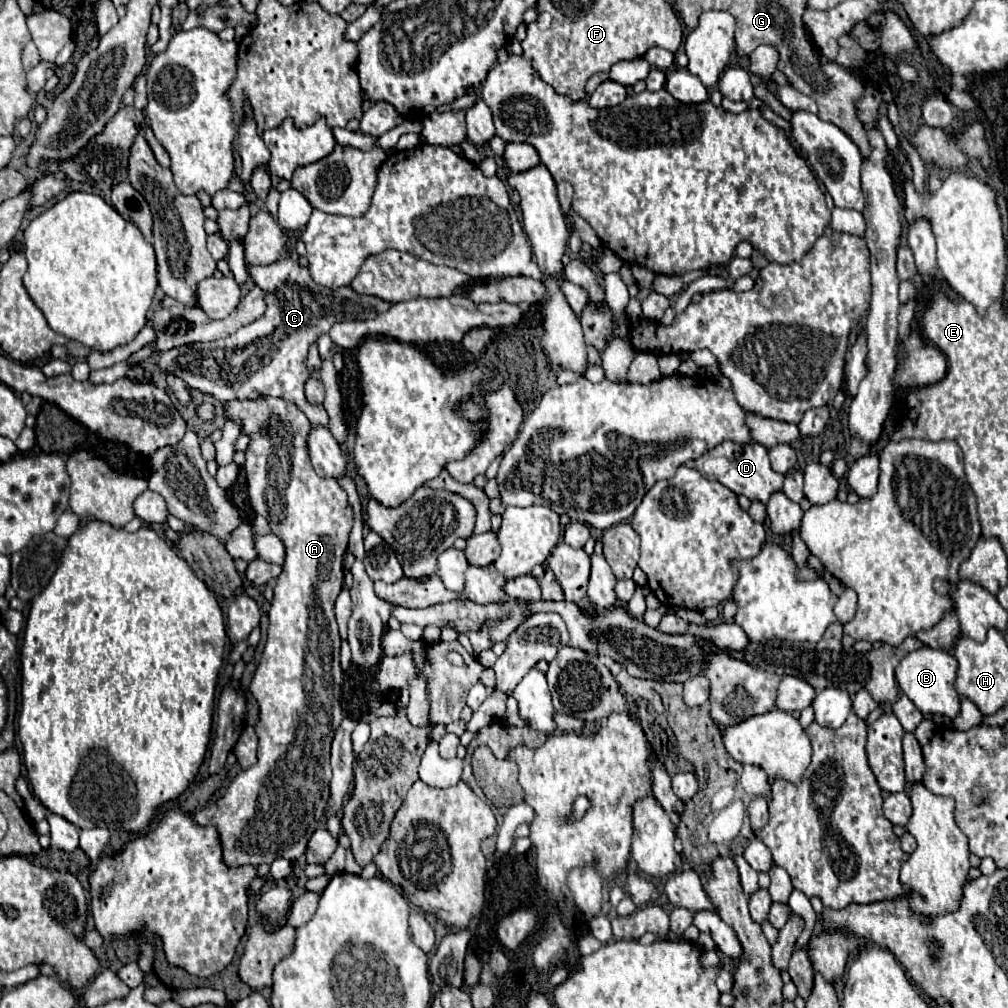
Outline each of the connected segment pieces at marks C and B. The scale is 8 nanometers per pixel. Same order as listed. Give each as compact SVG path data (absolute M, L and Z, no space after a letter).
M289 256L279 258L277 262L269 266L253 266L249 268L249 274L253 276L255 284L267 290L267 312L255 320L253 324L241 326L237 332L229 334L227 338L213 340L213 342L195 342L177 346L173 350L159 354L159 366L163 372L173 372L179 378L183 378L191 388L197 388L201 392L211 394L215 400L231 402L231 400L249 400L249 398L263 398L263 396L279 396L283 400L291 400L297 404L297 408L309 418L311 426L327 426L329 416L323 406L311 406L305 400L305 380L309 378L309 372L305 368L307 352L313 342L319 340L321 334L327 334L333 324L347 322L347 320L365 320L375 318L377 314L383 314L393 306L391 302L385 302L377 296L365 296L357 294L353 288L343 286L337 290L323 288L313 282L309 276L309 270L293 262Z
M929 646L907 654L899 666L895 668L895 676L903 694L911 698L911 702L923 714L941 714L947 718L955 718L961 708L961 698L957 690L953 690L953 678L957 678L957 660L947 650L933 650Z

